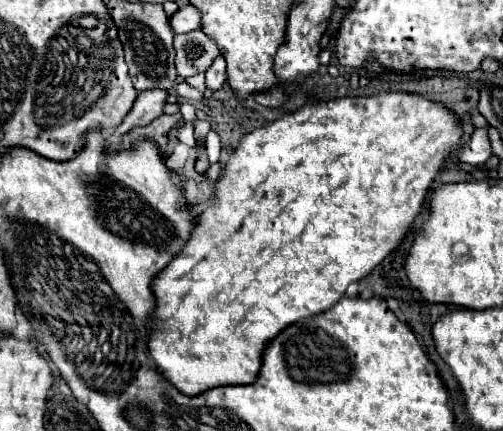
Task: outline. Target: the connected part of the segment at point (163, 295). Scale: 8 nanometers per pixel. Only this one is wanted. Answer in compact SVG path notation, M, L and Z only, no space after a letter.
M385 90L375 96L355 96L355 98L335 98L327 102L305 104L283 118L253 130L243 136L241 144L229 156L223 166L223 174L215 186L217 202L201 212L199 224L191 234L191 240L183 248L173 262L159 272L153 280L151 288L157 298L157 308L153 314L155 332L149 340L151 356L157 368L179 388L179 392L187 396L197 396L203 390L225 386L225 384L251 384L257 380L261 368L261 354L269 340L273 340L283 328L295 324L301 318L309 318L333 308L347 292L351 282L365 278L375 266L379 266L407 236L411 224L421 214L423 204L429 196L431 184L435 176L443 170L445 162L453 156L455 148L461 144L463 124L455 112L451 112L445 104L437 100L429 100L419 94L401 92L401 90Z

